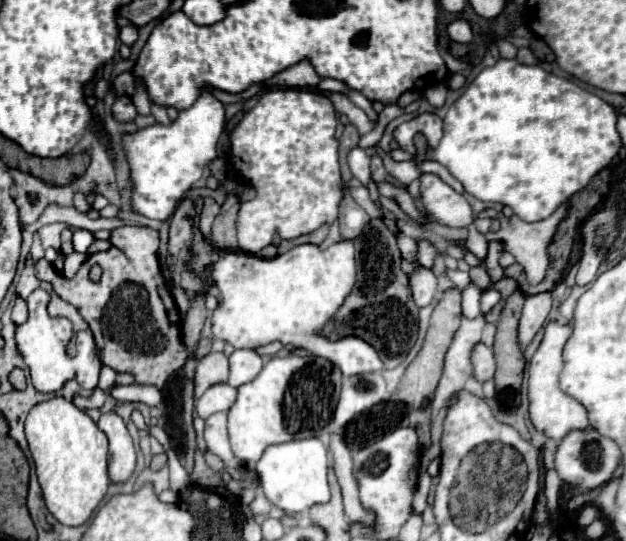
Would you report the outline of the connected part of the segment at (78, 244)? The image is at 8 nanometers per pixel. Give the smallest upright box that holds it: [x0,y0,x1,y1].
[72,230,94,252]

